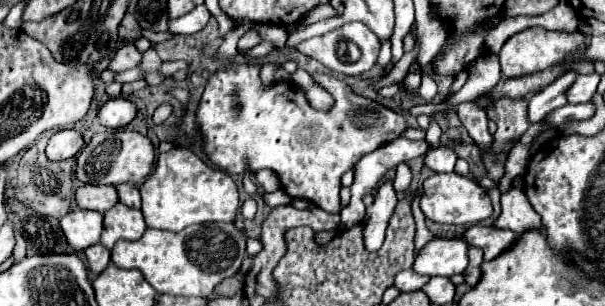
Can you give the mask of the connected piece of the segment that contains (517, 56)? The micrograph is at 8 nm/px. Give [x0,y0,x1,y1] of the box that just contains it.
[499,27,586,79]

